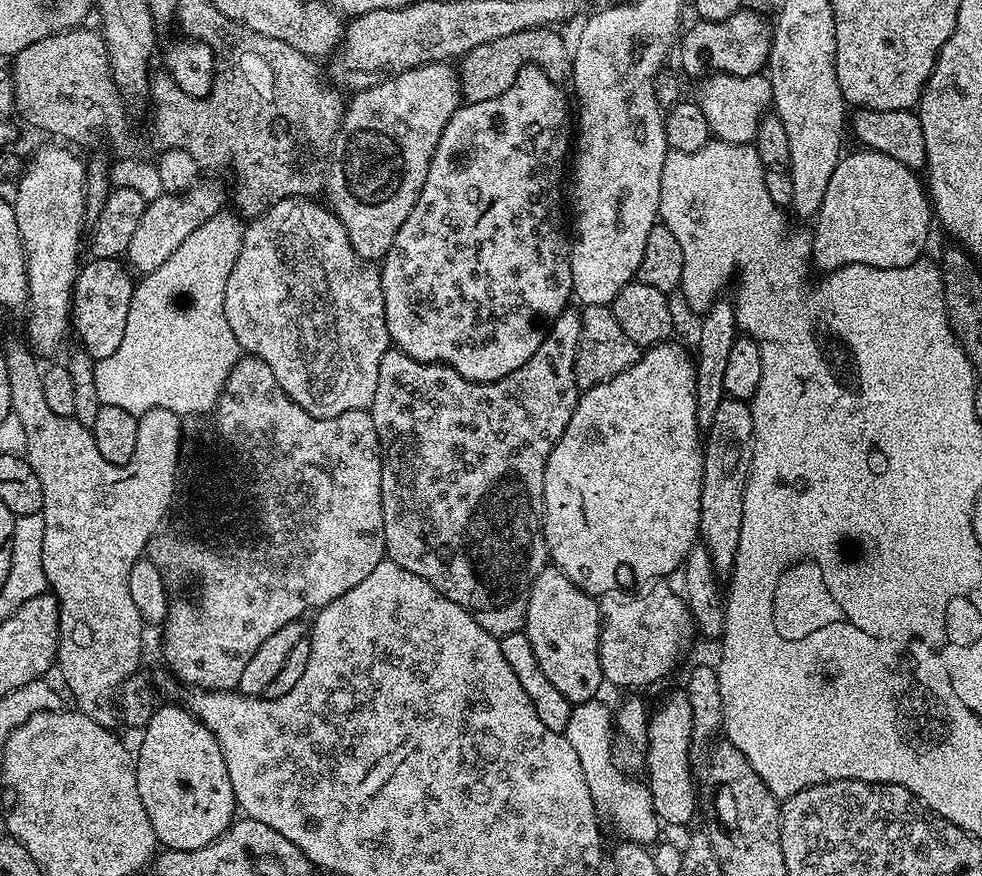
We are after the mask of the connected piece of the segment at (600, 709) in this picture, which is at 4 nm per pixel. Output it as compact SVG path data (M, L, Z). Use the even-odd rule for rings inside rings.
M603 699L587 700L572 705L570 722L564 731L564 737L574 746L578 762L582 762L582 774L586 774L586 786L590 786L590 798L597 813L608 820L621 832L625 841L652 846L657 843L662 823L652 808L651 794L643 783L631 780L616 765L612 757L612 736L614 737L614 712L603 704Z

